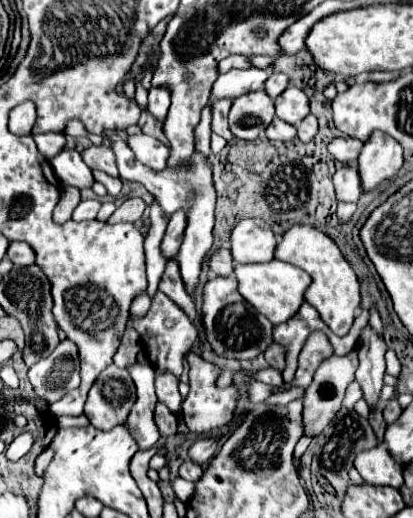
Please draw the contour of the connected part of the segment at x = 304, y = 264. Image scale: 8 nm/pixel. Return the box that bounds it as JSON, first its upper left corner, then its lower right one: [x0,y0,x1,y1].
[274,225,360,335]

